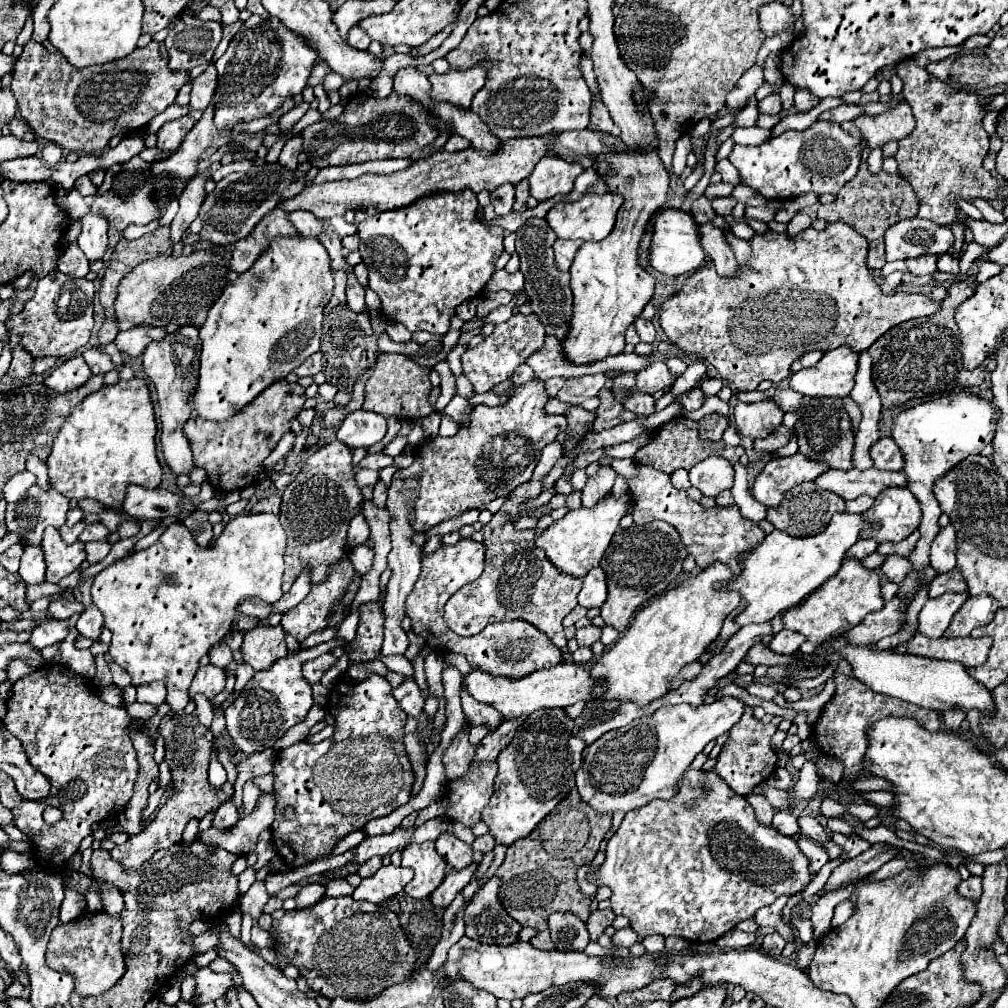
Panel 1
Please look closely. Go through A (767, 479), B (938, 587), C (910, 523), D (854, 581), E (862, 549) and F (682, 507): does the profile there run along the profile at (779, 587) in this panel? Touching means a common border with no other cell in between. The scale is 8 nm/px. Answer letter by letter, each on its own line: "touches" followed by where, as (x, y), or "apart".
A: apart
B: apart
C: touches (863, 528)
D: touches (816, 589)
E: touches (850, 547)
F: touches (744, 552)

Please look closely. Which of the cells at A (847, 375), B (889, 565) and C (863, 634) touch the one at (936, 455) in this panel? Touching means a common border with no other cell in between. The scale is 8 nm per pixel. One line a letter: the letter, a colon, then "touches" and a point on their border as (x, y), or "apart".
A: apart
B: touches (909, 571)
C: touches (900, 600)

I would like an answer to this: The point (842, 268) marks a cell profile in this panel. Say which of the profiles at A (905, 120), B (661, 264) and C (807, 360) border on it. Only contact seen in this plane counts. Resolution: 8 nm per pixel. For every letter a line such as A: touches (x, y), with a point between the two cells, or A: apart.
A: apart
B: touches (700, 267)
C: touches (804, 353)

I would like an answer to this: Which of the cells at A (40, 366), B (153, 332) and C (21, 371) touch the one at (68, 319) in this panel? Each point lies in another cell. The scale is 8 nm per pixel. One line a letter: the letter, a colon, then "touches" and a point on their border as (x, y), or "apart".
A: touches (47, 355)
B: apart
C: touches (25, 350)

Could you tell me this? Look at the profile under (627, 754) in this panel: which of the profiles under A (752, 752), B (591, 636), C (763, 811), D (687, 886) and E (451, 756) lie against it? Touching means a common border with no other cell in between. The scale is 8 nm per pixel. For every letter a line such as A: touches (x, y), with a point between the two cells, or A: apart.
A: touches (738, 720)
B: apart
C: apart
D: touches (661, 799)
E: apart

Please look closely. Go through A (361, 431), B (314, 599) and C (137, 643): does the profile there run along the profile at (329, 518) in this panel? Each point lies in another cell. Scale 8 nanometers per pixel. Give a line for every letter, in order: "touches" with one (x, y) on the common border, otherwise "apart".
A: touches (343, 442)
B: touches (328, 568)
C: touches (284, 552)

